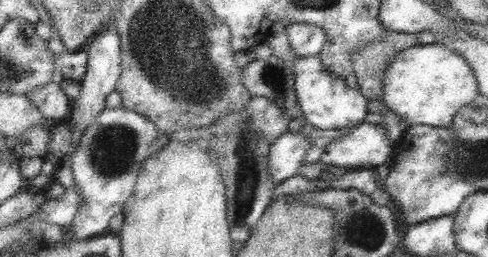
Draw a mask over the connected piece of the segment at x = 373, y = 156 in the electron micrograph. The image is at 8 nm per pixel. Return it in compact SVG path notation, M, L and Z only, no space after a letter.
M369 122L356 124L347 135L323 147L318 160L338 167L377 169L392 159L393 145L382 126Z

